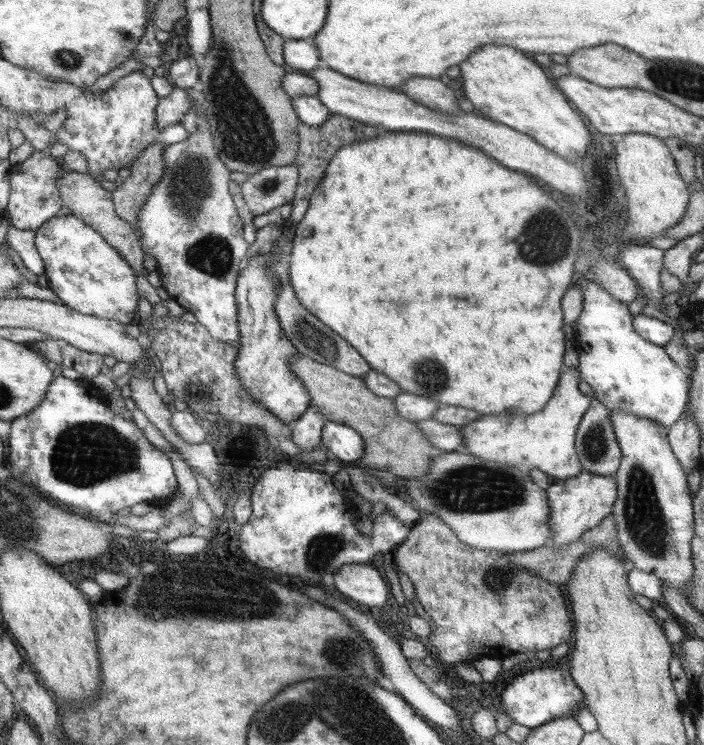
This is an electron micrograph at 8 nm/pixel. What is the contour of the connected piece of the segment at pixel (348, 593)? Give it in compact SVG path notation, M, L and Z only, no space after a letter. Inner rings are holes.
M347 564L331 578L331 588L345 600L366 606L384 606L390 598L384 576L366 564Z

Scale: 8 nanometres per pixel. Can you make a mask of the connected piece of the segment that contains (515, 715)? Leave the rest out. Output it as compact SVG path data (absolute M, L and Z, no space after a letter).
M552 665L524 672L514 678L502 692L502 702L496 704L511 720L522 726L533 728L556 718L574 718L576 710L585 704L583 689L572 680L571 665Z

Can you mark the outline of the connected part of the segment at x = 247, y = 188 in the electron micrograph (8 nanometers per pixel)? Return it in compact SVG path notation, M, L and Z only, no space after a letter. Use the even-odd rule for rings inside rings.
M294 163L264 167L258 172L247 175L246 181L240 184L240 194L244 197L252 216L268 214L270 210L292 202L296 190L298 190L299 176L299 169L294 166Z

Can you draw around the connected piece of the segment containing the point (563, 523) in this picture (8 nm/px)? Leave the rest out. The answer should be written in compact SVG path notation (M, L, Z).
M583 471L575 478L560 480L558 484L548 486L547 496L551 506L553 538L546 545L564 547L568 543L579 541L592 528L599 527L608 514L613 514L613 508L618 499L618 490L614 477Z

